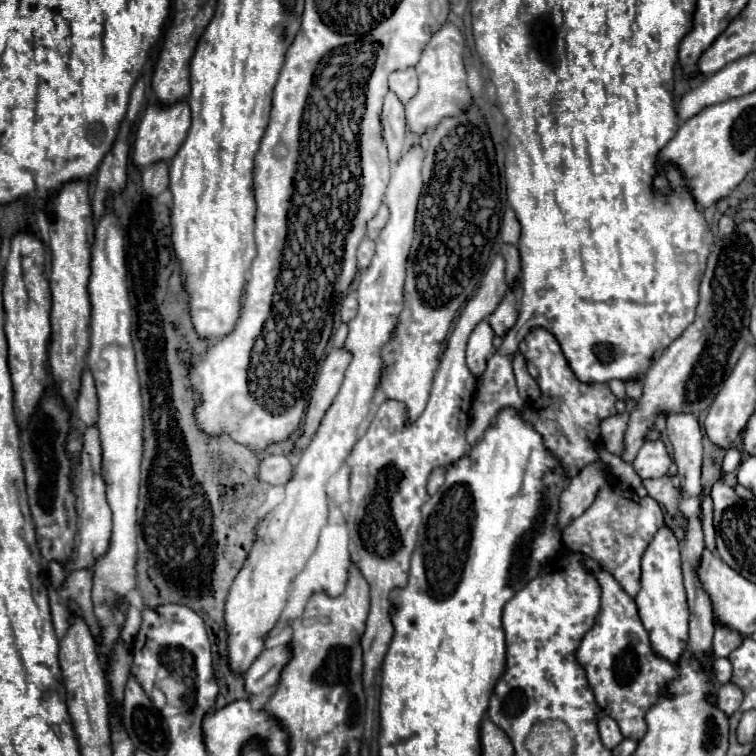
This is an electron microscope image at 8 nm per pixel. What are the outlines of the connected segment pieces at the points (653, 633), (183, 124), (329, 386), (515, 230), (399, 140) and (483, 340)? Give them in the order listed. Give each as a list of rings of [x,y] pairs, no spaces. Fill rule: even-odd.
[[[662,526],[642,554],[642,586],[636,594],[636,606],[640,612],[640,620],[644,628],[650,632],[652,648],[658,656],[670,660],[672,664],[678,662],[680,654],[686,652],[688,642],[688,604],[686,592],[682,584],[682,568],[680,568],[680,550],[674,532],[668,526]]]
[[[176,102],[172,106],[158,106],[152,104],[146,108],[138,130],[136,130],[136,142],[134,142],[134,166],[144,170],[156,162],[170,162],[174,158],[174,154],[178,152],[178,148],[182,146],[182,142],[188,136],[188,128],[190,128],[190,108],[186,102]]]
[[[334,348],[326,356],[322,368],[316,374],[316,384],[314,384],[314,390],[310,396],[310,404],[306,408],[304,436],[300,436],[296,440],[296,446],[294,446],[296,450],[292,456],[296,456],[300,450],[304,450],[306,444],[310,442],[312,434],[318,430],[320,420],[324,418],[326,410],[330,408],[330,404],[334,402],[334,398],[342,386],[342,378],[344,378],[344,372],[346,372],[350,360],[352,360],[352,354],[346,348]]]
[[[506,208],[506,212],[504,212],[504,222],[502,222],[500,236],[506,244],[518,244],[518,240],[520,240],[520,224],[518,224],[512,208]]]
[[[392,92],[384,100],[382,126],[384,126],[384,140],[390,152],[390,162],[396,164],[398,158],[402,156],[408,128],[406,128],[406,118],[404,118],[404,104],[400,104],[400,100],[396,100]]]
[[[480,322],[470,340],[468,340],[468,350],[466,350],[466,366],[470,370],[470,374],[478,380],[484,370],[486,370],[486,362],[490,358],[490,354],[494,352],[494,346],[492,346],[492,328],[488,328],[488,322]]]

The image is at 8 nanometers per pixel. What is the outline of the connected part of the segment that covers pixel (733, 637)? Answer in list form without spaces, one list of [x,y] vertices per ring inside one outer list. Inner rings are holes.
[[[714,618],[714,640],[712,640],[712,650],[716,656],[730,656],[730,652],[734,652],[740,644],[742,644],[742,636],[734,630],[730,630],[728,626],[720,624]]]

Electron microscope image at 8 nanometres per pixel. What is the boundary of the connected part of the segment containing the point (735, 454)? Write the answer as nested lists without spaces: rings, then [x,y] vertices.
[[[730,448],[730,454],[724,456],[724,470],[722,474],[728,474],[730,470],[736,470],[740,464],[740,452],[736,448]]]

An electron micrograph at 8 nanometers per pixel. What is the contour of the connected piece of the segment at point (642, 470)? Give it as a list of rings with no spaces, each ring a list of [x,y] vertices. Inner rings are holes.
[[[646,440],[632,466],[640,478],[662,478],[672,464],[664,440]]]

